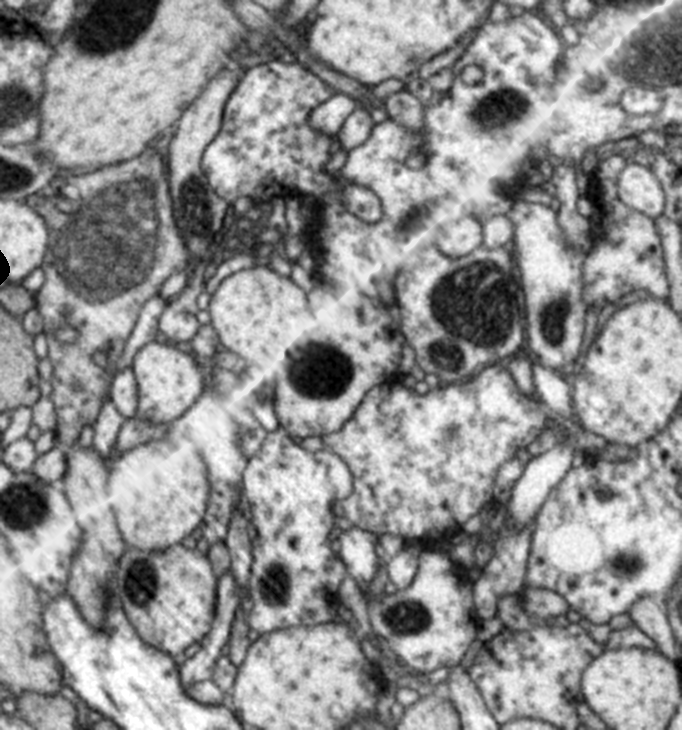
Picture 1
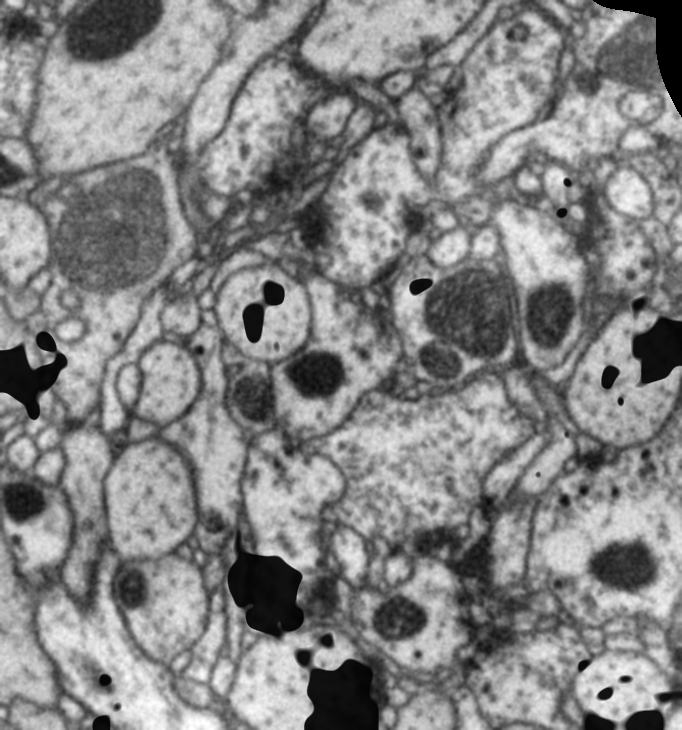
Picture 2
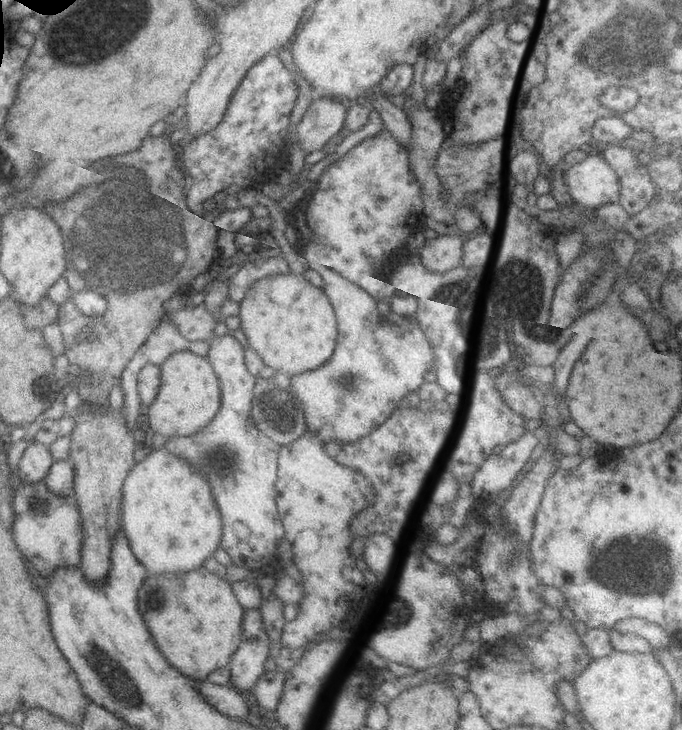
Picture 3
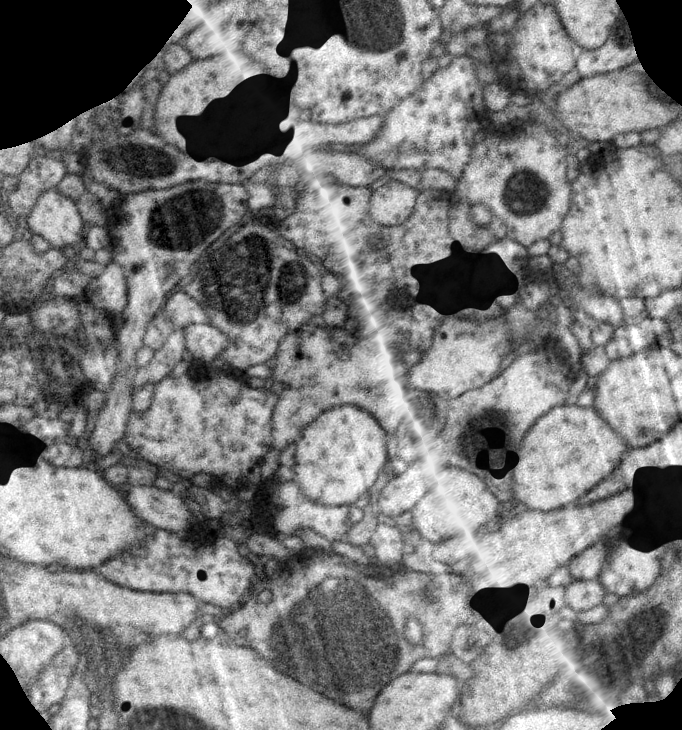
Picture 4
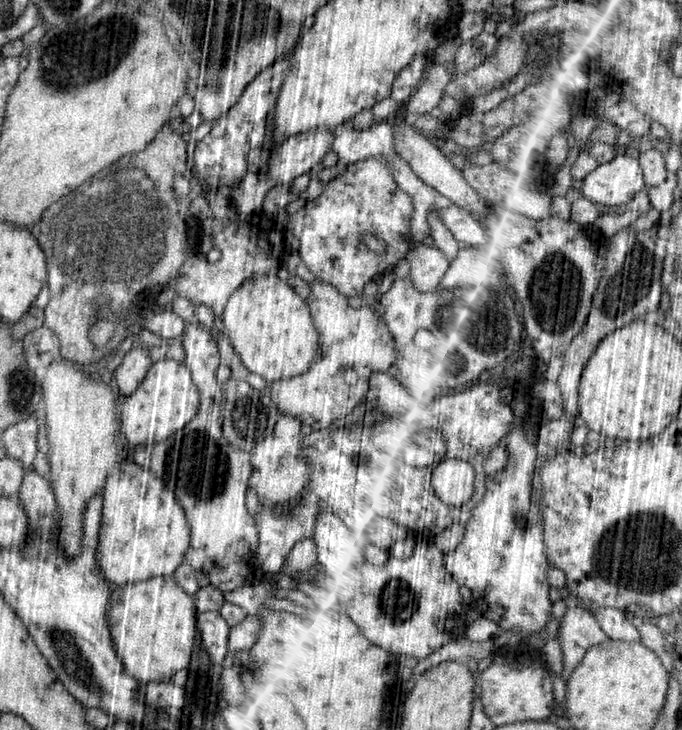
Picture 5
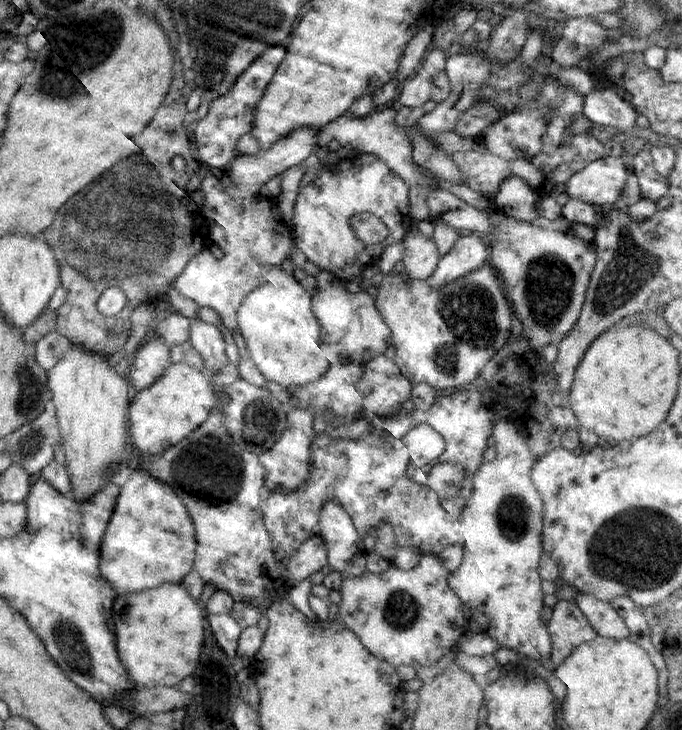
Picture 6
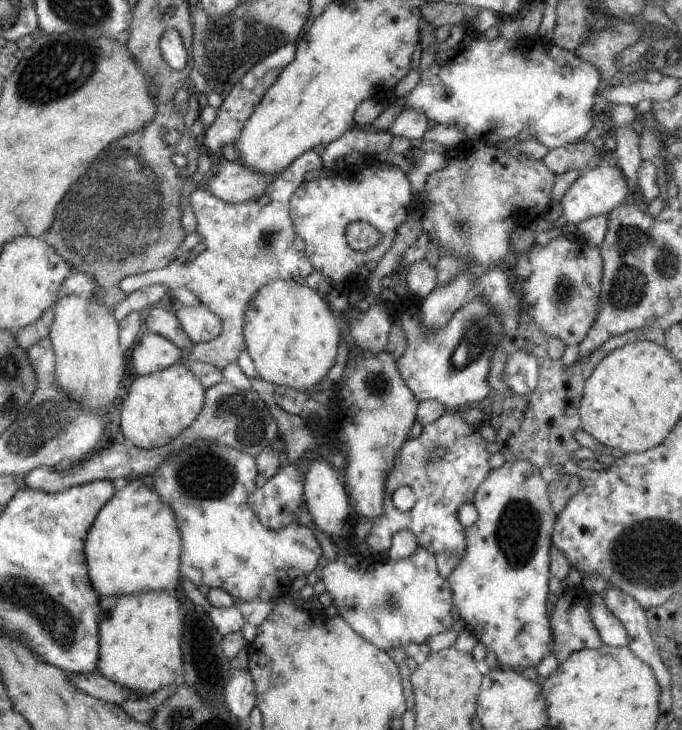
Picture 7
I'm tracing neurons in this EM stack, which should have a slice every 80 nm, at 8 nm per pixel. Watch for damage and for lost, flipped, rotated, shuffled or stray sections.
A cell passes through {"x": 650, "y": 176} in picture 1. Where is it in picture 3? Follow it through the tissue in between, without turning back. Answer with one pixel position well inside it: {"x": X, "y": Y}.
{"x": 591, "y": 183}

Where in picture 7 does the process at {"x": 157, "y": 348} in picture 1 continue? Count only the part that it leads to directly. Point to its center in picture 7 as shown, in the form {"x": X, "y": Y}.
{"x": 161, "y": 405}

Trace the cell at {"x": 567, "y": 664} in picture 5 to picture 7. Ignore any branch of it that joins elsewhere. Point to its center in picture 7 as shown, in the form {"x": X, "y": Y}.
{"x": 572, "y": 630}

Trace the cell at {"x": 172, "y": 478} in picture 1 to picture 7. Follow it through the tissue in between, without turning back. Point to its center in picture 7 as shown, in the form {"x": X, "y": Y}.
{"x": 133, "y": 546}

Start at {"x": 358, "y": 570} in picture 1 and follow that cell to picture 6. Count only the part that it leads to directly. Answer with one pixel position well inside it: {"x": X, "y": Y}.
{"x": 346, "y": 554}

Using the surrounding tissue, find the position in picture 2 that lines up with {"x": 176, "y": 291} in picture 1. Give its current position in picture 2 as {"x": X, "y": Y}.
{"x": 181, "y": 286}

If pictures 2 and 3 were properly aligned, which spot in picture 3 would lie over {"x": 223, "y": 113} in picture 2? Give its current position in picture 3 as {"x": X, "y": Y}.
{"x": 217, "y": 111}

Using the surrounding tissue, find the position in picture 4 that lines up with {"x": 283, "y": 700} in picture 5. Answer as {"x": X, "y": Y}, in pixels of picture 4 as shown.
{"x": 665, "y": 243}

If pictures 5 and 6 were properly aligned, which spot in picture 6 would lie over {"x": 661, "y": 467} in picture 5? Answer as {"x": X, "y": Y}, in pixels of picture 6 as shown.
{"x": 652, "y": 465}

